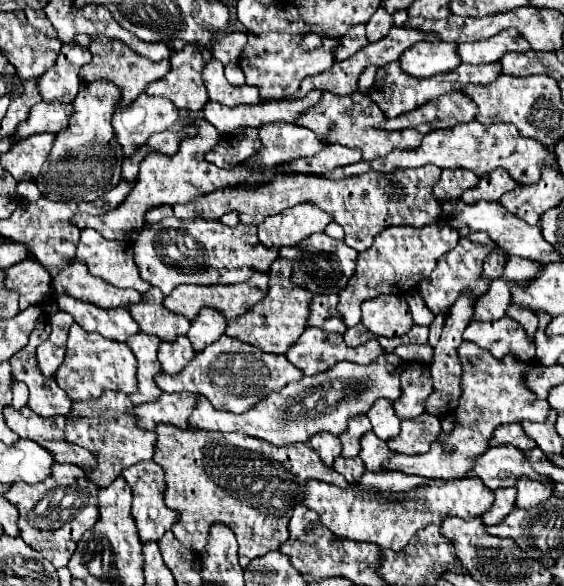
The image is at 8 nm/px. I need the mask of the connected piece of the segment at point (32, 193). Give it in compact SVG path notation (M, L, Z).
M19 182L17 184L17 194L23 196L25 200L29 200L29 202L37 202L41 198L41 192L37 190L35 182Z

